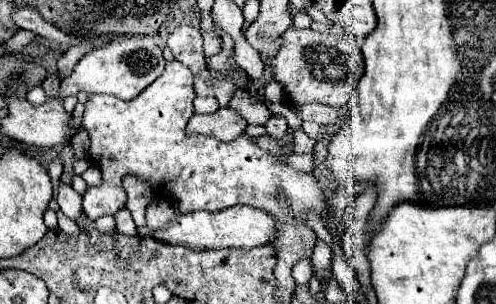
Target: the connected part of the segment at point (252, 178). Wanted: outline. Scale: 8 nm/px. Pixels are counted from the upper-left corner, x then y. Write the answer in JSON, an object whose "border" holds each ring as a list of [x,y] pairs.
{"border":[[[171,60],[167,62],[165,72],[129,102],[115,96],[89,96],[83,128],[91,138],[89,156],[103,172],[103,182],[88,187],[83,194],[83,210],[89,218],[97,220],[121,210],[127,198],[121,180],[125,174],[135,174],[149,180],[153,190],[159,186],[161,196],[175,196],[177,210],[183,214],[197,210],[217,212],[247,204],[265,210],[275,218],[295,216],[305,220],[305,212],[315,210],[325,224],[331,224],[325,196],[313,174],[293,170],[277,156],[263,152],[245,134],[231,142],[213,140],[211,136],[187,136],[185,126],[195,112],[193,94],[191,70],[185,64]]]}

